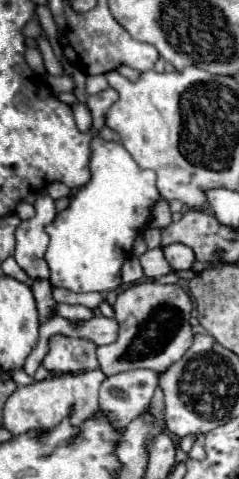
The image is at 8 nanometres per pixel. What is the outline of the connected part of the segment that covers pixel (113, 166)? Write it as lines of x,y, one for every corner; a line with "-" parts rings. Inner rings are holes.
101,136
91,142
91,180
81,186
69,200
69,206
55,216
55,220
45,226
49,234
49,246
45,252
45,262
51,270
51,286
67,288
73,292
109,292
121,286
121,266
129,256
137,232
143,232
149,224
153,206
161,200
155,188
155,174
143,172
121,142
107,142

